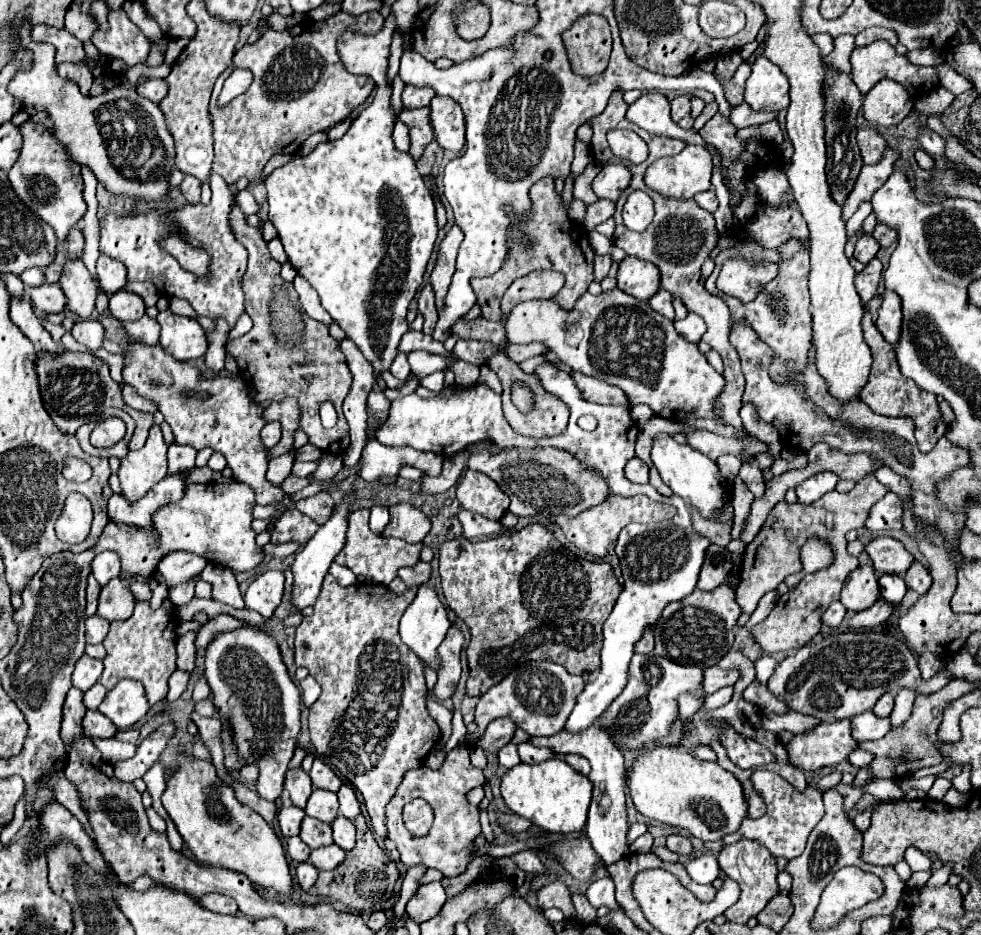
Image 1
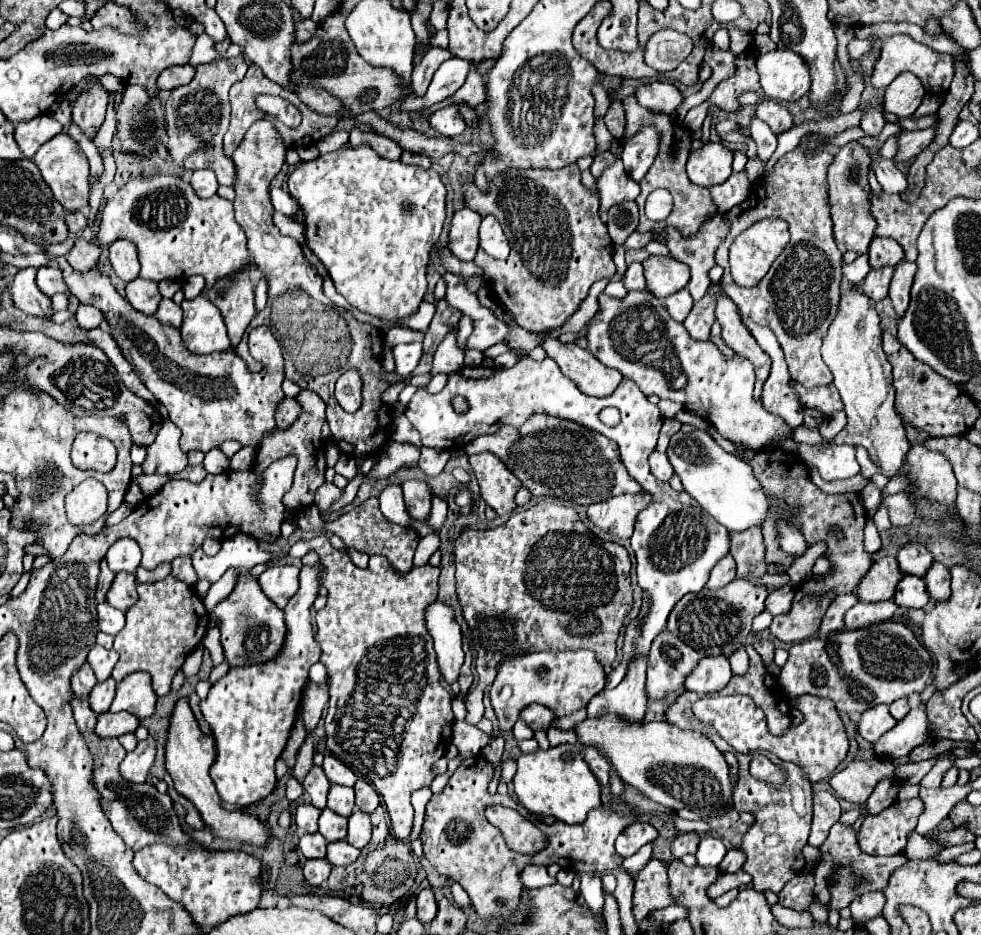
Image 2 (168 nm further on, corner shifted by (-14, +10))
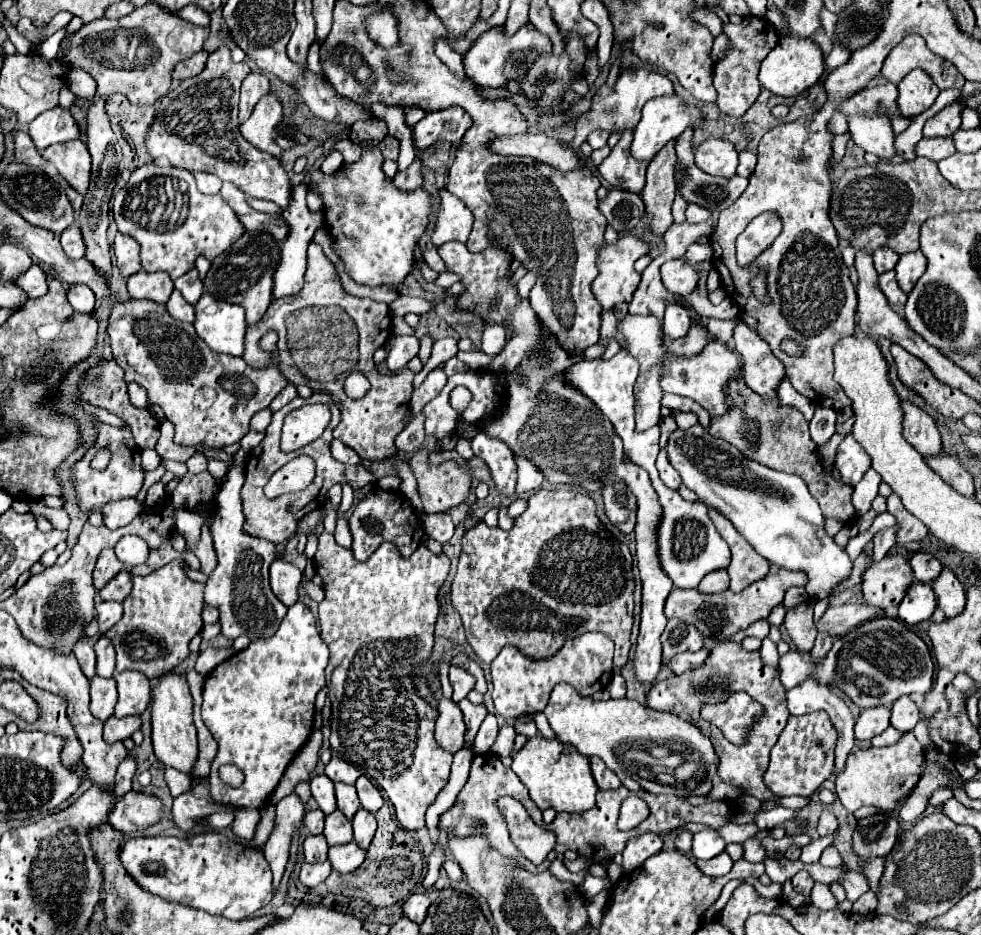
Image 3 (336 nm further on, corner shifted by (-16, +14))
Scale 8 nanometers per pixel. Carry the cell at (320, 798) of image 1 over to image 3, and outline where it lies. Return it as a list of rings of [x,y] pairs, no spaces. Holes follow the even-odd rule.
[[[336,784],[336,800],[338,800],[338,808],[344,812],[344,816],[350,820],[356,810],[360,808],[360,800],[356,794],[356,786],[350,784]]]

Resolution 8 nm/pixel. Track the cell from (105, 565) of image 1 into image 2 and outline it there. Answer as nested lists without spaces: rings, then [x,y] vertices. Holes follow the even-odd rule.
[[[120,538],[106,552],[106,562],[108,562],[108,568],[112,572],[124,570],[128,574],[134,574],[136,568],[140,566],[140,558],[142,558],[140,546],[132,538]]]

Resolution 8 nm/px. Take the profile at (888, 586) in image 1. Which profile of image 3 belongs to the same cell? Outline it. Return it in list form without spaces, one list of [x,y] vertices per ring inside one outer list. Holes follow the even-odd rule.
[[[912,582],[906,590],[904,602],[900,602],[900,620],[906,624],[918,624],[928,620],[936,608],[936,596],[930,584]]]

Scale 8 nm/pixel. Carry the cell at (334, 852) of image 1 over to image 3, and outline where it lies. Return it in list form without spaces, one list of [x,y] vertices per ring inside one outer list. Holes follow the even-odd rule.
[[[356,842],[330,846],[330,850],[328,850],[328,860],[330,860],[332,868],[338,872],[344,872],[344,874],[356,870],[364,862],[364,856],[366,856],[366,852],[362,848],[358,848]]]

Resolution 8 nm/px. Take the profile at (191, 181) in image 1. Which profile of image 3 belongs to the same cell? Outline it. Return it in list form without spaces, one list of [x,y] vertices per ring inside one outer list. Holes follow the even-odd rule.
[[[194,172],[194,178],[196,178],[196,184],[198,184],[198,190],[202,194],[216,194],[222,186],[222,180],[216,178],[216,174],[208,174],[208,172]]]

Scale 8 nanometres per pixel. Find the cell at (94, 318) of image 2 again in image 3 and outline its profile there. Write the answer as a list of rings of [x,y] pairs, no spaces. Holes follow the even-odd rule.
[[[74,286],[68,290],[68,302],[82,314],[94,312],[94,292],[88,286]]]

